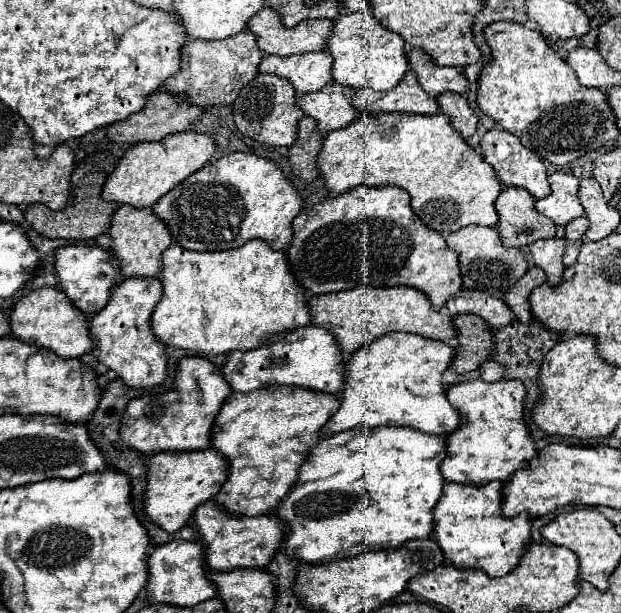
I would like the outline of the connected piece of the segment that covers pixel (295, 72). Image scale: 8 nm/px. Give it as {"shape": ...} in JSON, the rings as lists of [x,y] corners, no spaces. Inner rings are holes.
{"shape":[[[328,51],[290,57],[266,55],[260,63],[260,73],[274,73],[290,79],[298,95],[314,93],[332,83],[332,55]]]}

